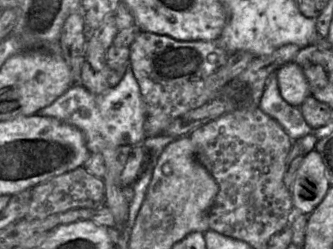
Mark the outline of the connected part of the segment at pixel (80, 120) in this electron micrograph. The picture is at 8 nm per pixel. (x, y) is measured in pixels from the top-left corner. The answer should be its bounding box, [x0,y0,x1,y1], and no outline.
[36,67,176,177]

